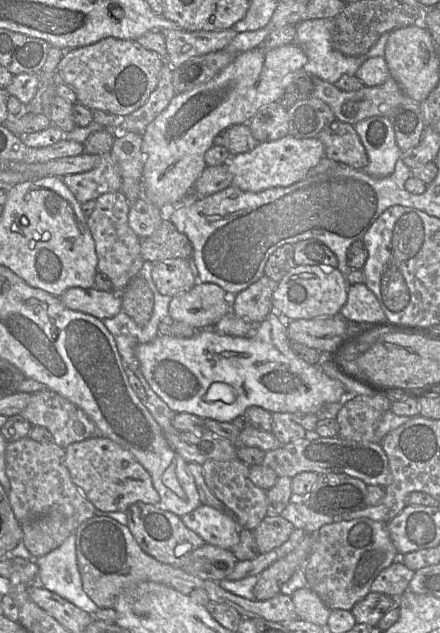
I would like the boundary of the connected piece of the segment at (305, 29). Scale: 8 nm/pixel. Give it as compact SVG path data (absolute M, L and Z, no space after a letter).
M315 18L307 19L298 23L296 29L296 40L301 49L307 56L307 62L303 66L303 70L311 73L329 83L335 84L343 75L354 75L358 68L370 57L384 56L385 47L389 34L384 34L374 44L372 48L364 55L360 56L347 56L339 52L333 47L332 44L332 30L333 30L332 18Z

